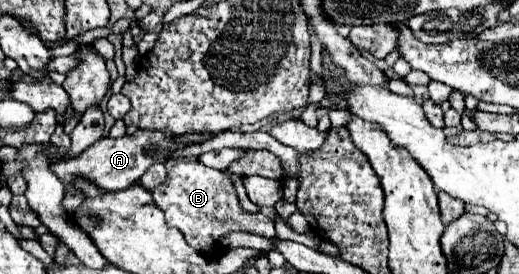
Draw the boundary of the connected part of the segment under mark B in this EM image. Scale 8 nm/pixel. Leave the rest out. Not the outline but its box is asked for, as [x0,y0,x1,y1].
[152,160,274,258]

